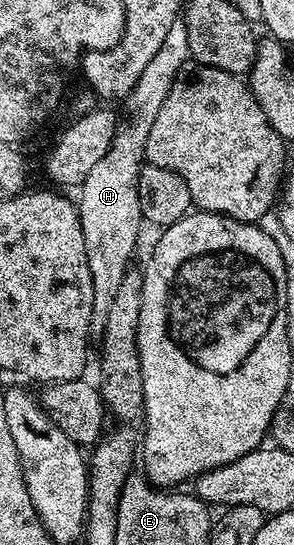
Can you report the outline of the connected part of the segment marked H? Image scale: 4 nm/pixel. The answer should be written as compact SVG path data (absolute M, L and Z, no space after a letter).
M179 21L168 29L168 37L164 37L160 49L156 49L148 65L144 65L144 71L124 100L126 120L117 124L108 153L100 157L81 185L82 196L76 199L76 206L84 233L88 273L92 273L94 316L90 322L91 332L100 333L104 329L108 308L120 290L120 281L124 281L124 273L131 270L130 261L135 258L136 237L142 219L138 178L144 166L148 133L152 133L152 121L156 121L156 113L160 113L160 105L164 105L164 97L168 97L175 76L187 66L189 59L187 33Z

